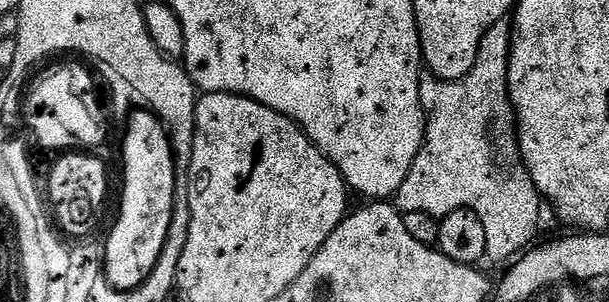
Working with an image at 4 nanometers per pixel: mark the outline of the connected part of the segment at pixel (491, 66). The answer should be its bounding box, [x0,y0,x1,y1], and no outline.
[394,18,542,263]

